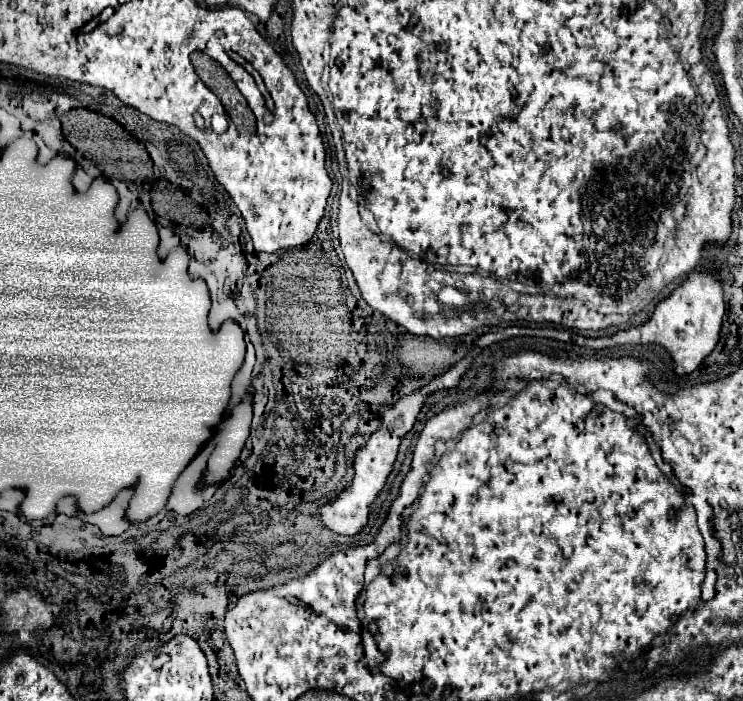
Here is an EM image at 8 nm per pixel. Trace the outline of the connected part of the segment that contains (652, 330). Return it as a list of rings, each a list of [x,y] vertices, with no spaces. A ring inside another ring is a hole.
[[[710,268],[706,272],[692,272],[670,296],[666,296],[664,300],[656,304],[656,308],[652,310],[652,316],[640,326],[630,326],[628,330],[618,330],[610,336],[600,336],[600,338],[588,338],[588,336],[574,334],[574,340],[580,346],[594,348],[594,350],[608,348],[608,346],[620,346],[620,344],[656,342],[656,344],[662,344],[670,352],[676,374],[690,374],[714,350],[720,338],[724,310],[726,310],[724,290],[718,278],[718,268]]]

